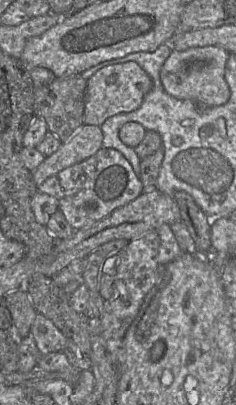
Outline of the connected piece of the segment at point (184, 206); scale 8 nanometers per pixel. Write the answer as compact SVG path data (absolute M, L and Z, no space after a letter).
M178 191L174 193L173 198L179 206L181 221L195 242L196 253L200 255L212 254L211 219L207 217L188 193Z

